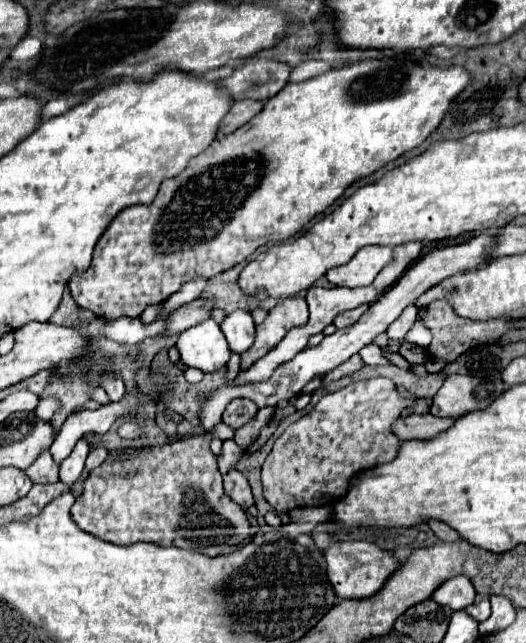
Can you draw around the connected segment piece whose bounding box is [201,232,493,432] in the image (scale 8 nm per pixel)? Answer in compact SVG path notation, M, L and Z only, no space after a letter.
M479 234L475 238L471 238L469 242L465 244L459 244L459 246L449 246L449 248L439 248L439 250L433 250L429 254L425 254L421 260L417 260L379 300L375 300L369 310L351 326L347 328L341 328L337 330L335 334L331 336L325 336L323 342L315 348L307 348L303 350L303 354L297 354L293 360L281 364L275 372L273 372L273 378L267 380L267 382L261 382L261 384L247 384L247 386L223 386L223 388L217 388L209 398L205 398L205 406L203 406L203 412L201 412L201 426L211 432L215 428L215 424L221 422L221 414L225 410L225 406L235 400L235 398L249 398L253 400L259 408L263 406L277 406L279 400L291 400L295 398L303 386L313 378L313 376L321 376L321 374L327 374L331 372L333 368L337 368L339 364L343 364L345 360L349 360L353 354L357 354L363 346L371 344L381 332L385 332L389 328L389 324L393 320L397 320L401 316L401 312L407 308L407 306L415 306L417 298L421 294L425 294L429 288L437 286L439 282L443 282L445 278L451 278L453 274L459 274L459 272L465 272L465 270L477 270L481 268L483 264L487 264L489 260L485 258L485 250L489 250L489 246L493 246L493 234Z

